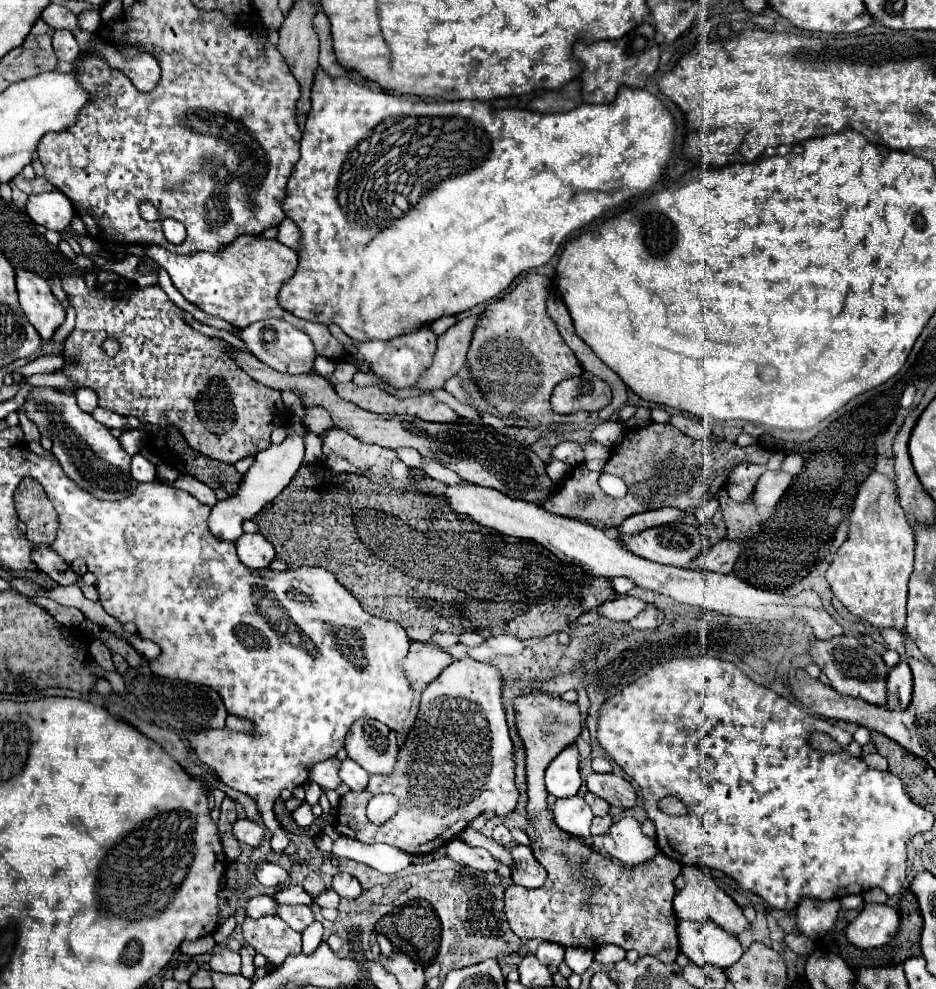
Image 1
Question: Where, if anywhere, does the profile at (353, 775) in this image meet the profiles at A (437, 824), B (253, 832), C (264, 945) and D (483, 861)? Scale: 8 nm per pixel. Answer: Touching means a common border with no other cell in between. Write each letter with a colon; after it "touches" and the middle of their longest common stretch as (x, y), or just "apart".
A: touches (364, 788)
B: apart
C: apart
D: apart

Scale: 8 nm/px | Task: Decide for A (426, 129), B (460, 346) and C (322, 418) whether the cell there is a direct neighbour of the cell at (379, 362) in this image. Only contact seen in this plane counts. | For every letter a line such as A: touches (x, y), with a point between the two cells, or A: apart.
A: touches (393, 337)
B: touches (429, 365)
C: apart

